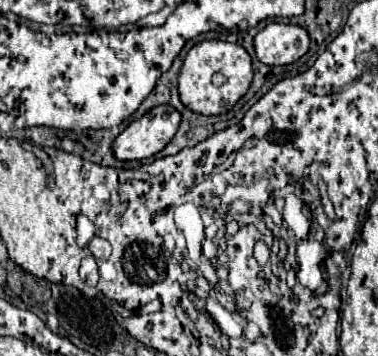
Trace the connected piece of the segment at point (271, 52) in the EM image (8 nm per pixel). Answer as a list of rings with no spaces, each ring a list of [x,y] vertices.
[[[267,24],[253,40],[257,58],[267,66],[297,62],[309,50],[309,34],[293,24]]]

